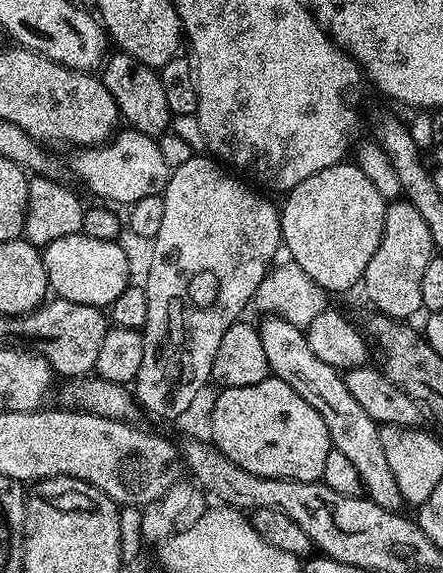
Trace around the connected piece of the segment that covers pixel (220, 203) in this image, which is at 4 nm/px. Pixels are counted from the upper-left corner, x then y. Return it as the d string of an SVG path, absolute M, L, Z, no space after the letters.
M193 154L187 162L174 167L169 173L169 181L163 193L163 223L159 226L159 234L151 241L153 253L149 256L149 277L143 281L143 287L147 294L147 322L143 329L145 341L143 342L143 366L139 366L139 374L135 381L135 399L142 409L145 408L153 416L158 416L161 420L173 420L176 416L181 416L197 400L197 395L205 388L205 383L210 383L213 375L213 363L215 362L215 350L219 350L219 342L223 342L223 334L232 324L238 323L242 319L241 311L250 306L251 301L258 293L260 283L269 272L274 263L273 255L277 248L282 247L281 238L281 218L278 205L272 204L268 200L268 195L254 190L248 183L242 182L236 175L230 174L216 159L205 154Z

